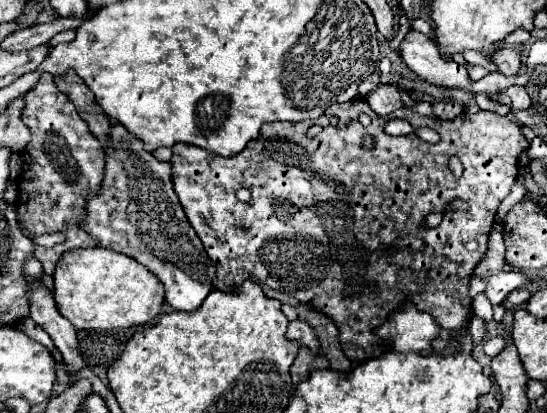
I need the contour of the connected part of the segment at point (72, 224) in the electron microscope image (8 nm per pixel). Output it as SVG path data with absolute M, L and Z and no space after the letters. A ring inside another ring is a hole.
M42 74L38 84L24 96L22 122L28 126L32 138L22 150L26 172L18 178L18 202L16 212L20 224L32 234L62 232L66 240L56 248L38 248L34 256L44 264L44 274L52 276L58 258L72 248L92 248L96 238L82 232L86 216L88 192L100 192L104 178L104 150L96 136L88 130L88 124L80 118L74 104L62 94L52 74Z

